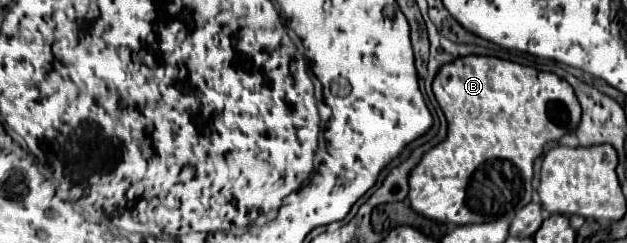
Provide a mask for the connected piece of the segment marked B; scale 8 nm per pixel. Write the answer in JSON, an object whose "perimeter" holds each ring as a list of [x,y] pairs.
{"perimeter":[[[470,55],[444,65],[434,79],[434,95],[448,121],[448,137],[422,157],[410,173],[410,205],[416,213],[454,225],[472,225],[498,219],[512,219],[522,205],[532,201],[534,161],[548,143],[574,133],[580,121],[580,103],[572,87],[554,73],[536,71],[500,57]]]}

